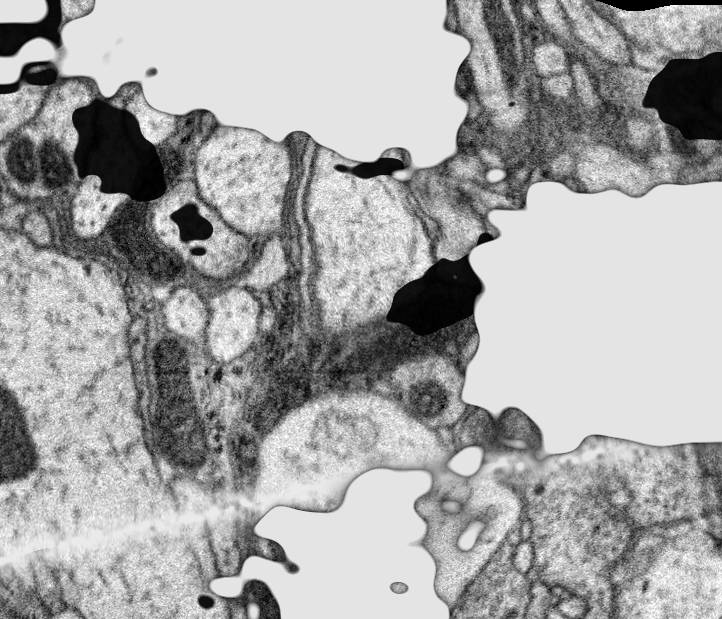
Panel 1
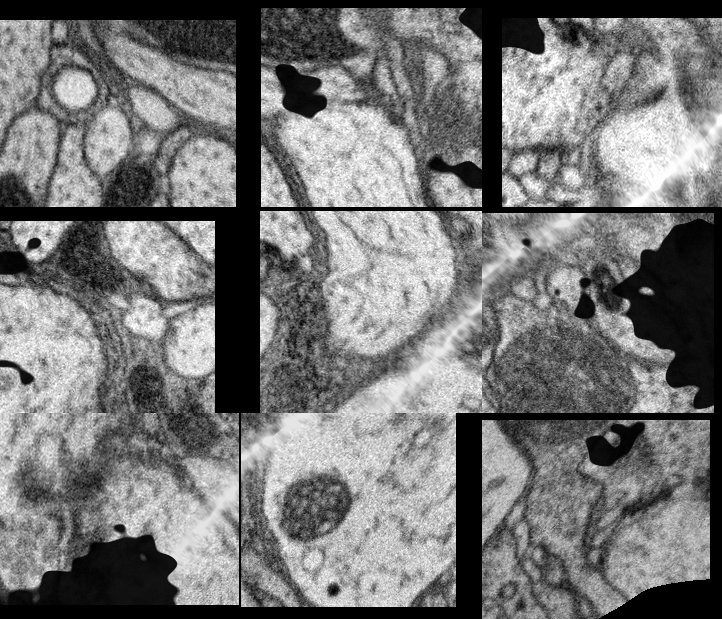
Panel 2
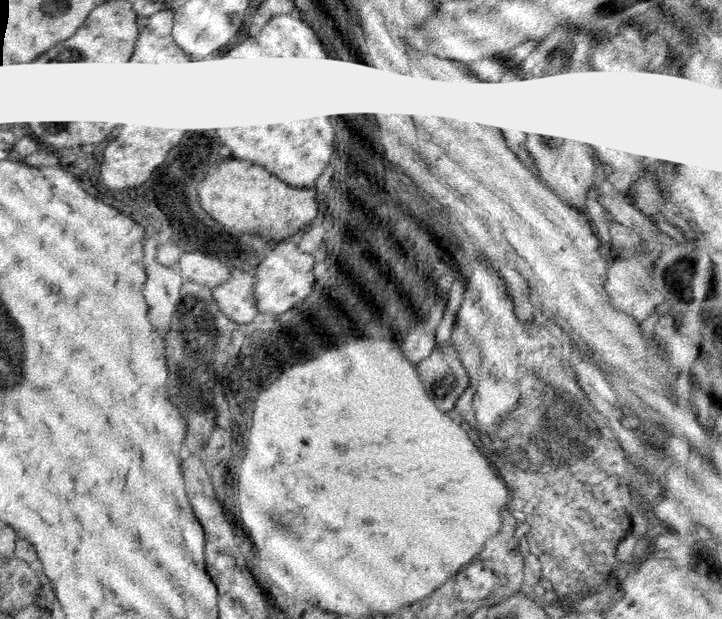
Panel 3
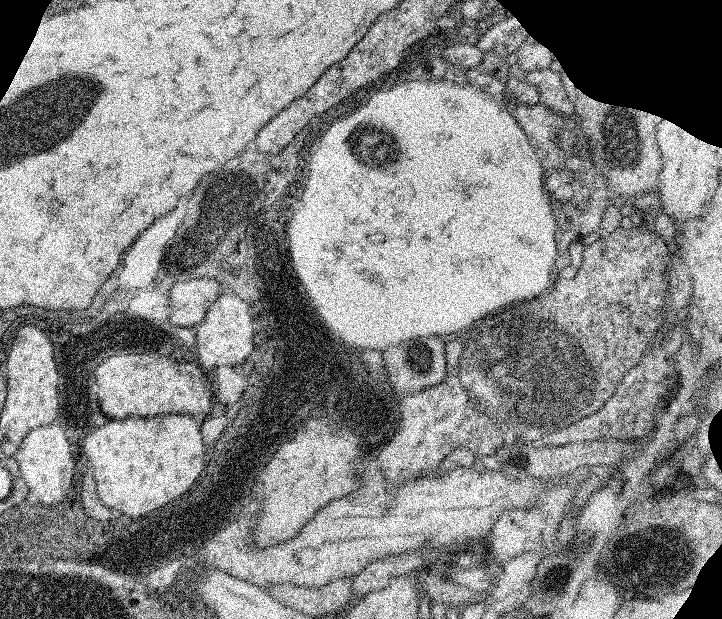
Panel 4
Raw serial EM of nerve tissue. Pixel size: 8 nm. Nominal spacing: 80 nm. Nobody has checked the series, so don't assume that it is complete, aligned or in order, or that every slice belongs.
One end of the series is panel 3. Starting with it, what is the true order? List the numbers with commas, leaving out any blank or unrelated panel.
3, 4, 1, 2

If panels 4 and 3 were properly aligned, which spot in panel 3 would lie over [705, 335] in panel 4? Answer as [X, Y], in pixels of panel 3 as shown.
[672, 543]

